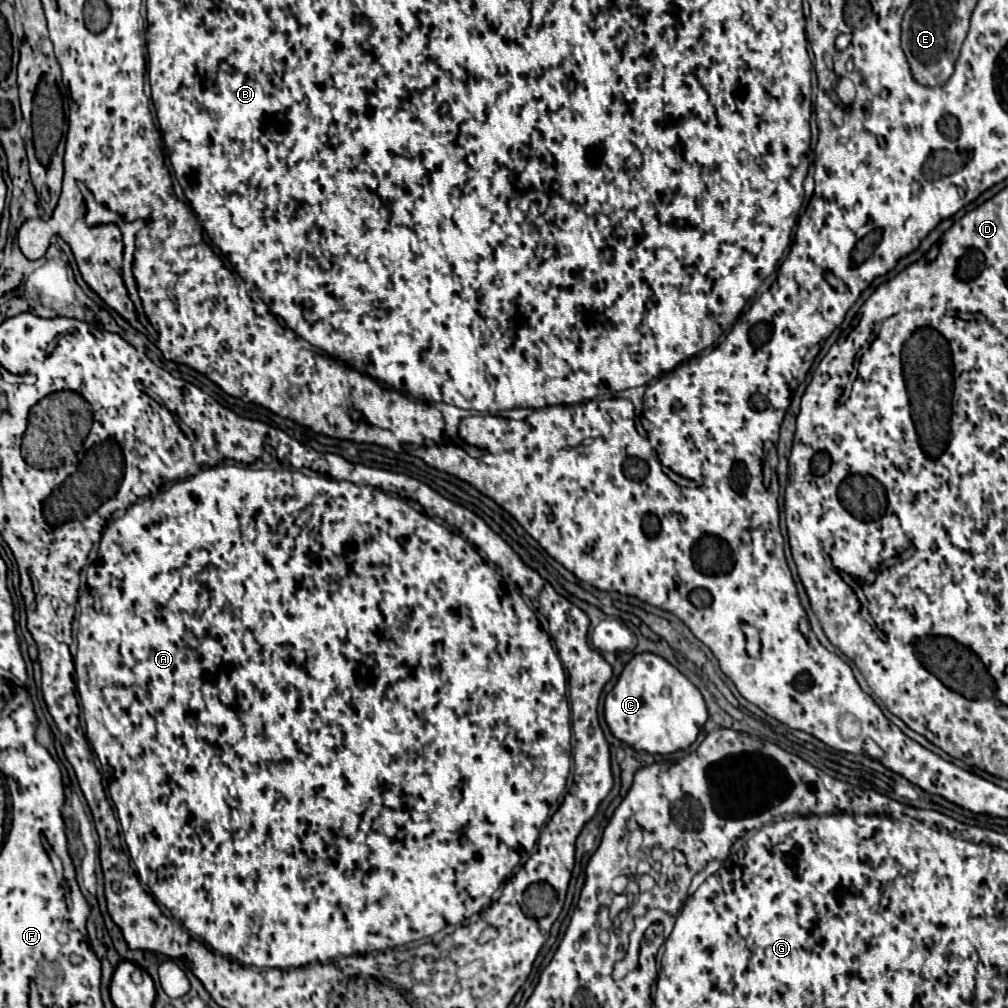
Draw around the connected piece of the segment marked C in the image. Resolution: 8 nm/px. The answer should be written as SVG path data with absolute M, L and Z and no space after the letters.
M655 653L635 655L605 699L605 721L611 733L633 749L647 753L675 753L687 749L707 721L707 707L699 689Z

